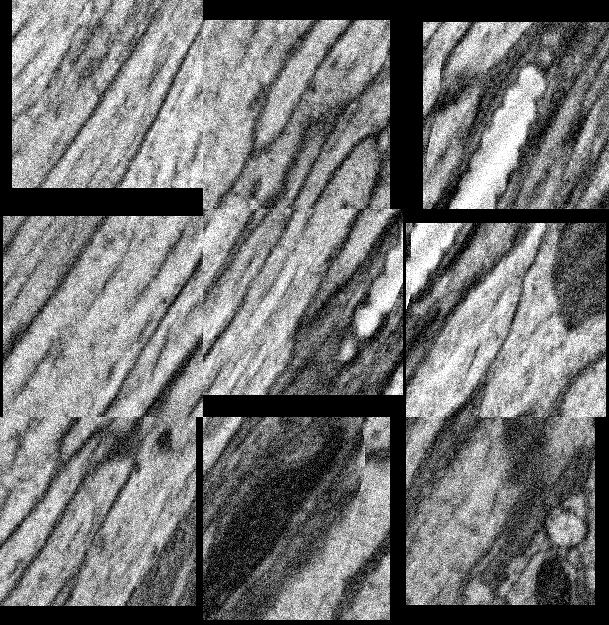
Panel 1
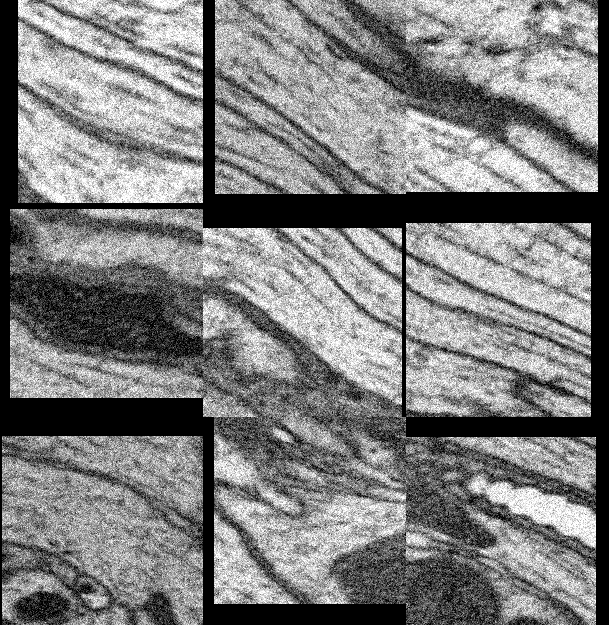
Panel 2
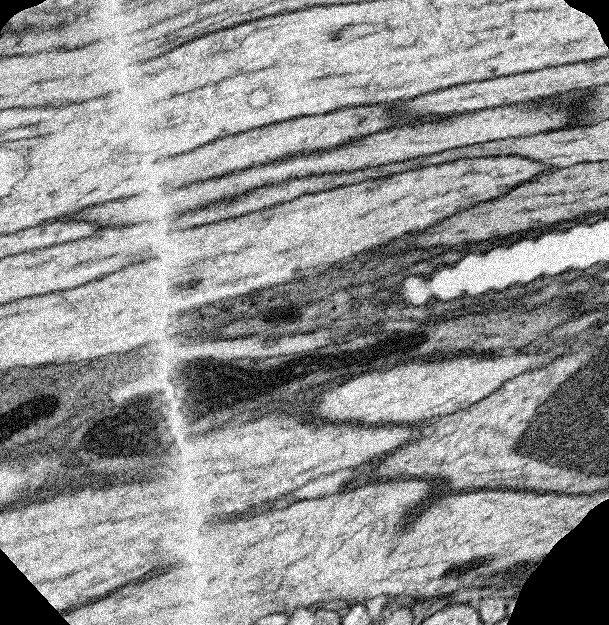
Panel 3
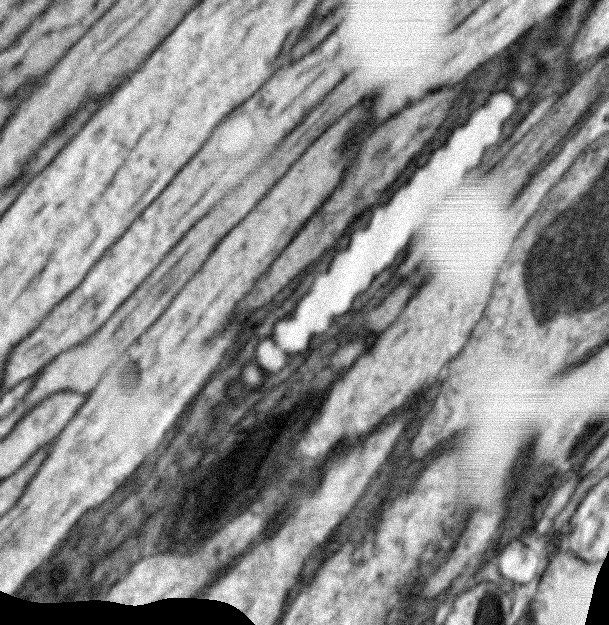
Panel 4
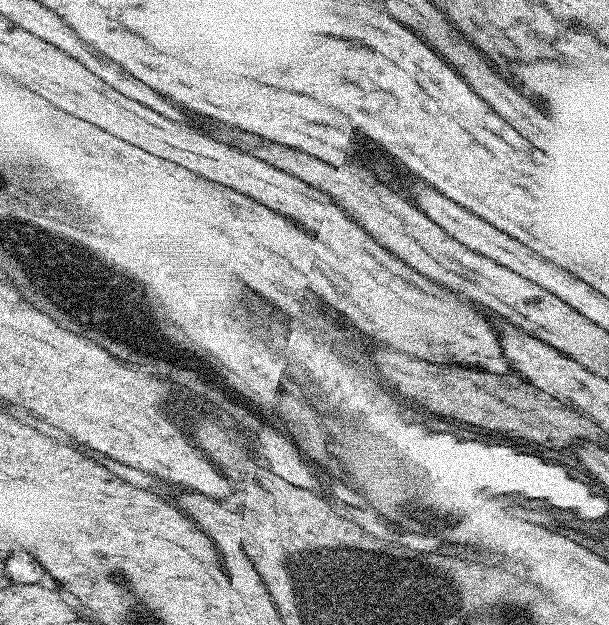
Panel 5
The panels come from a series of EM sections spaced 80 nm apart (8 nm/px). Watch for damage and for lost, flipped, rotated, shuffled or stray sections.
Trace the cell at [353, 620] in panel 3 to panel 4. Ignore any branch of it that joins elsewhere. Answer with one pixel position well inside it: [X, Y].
[519, 564]

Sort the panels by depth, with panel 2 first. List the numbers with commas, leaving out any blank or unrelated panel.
2, 5, 3, 1, 4

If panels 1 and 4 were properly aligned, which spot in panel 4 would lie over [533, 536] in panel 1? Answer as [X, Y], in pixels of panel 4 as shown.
[479, 560]

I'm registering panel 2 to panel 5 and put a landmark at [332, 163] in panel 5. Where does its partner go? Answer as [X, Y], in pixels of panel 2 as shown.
[352, 171]

